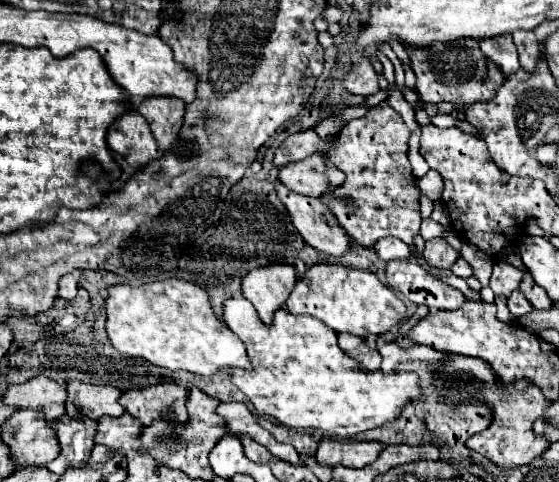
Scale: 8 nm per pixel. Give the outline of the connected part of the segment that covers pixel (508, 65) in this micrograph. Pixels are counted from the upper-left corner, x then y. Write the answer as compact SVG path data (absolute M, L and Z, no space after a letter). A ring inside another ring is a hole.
M511 35L489 37L487 41L481 41L481 51L487 59L499 63L505 75L511 75L519 69L517 49L515 49L515 43L513 43Z

